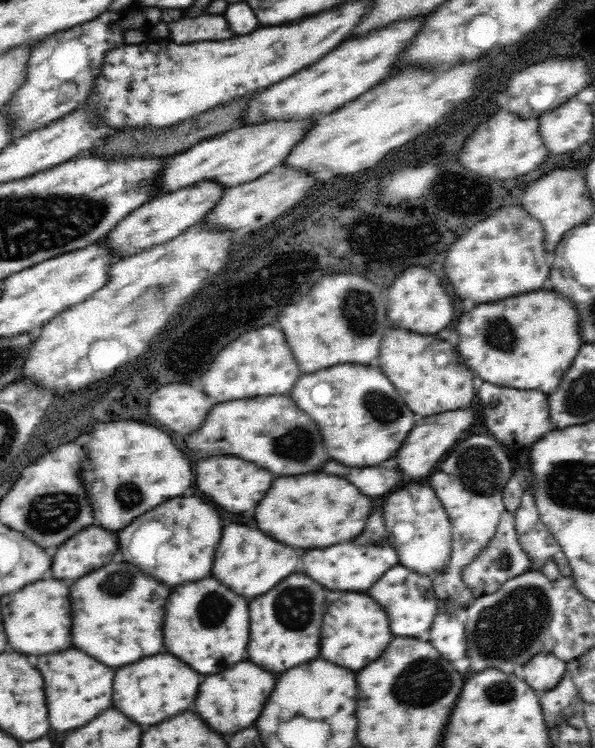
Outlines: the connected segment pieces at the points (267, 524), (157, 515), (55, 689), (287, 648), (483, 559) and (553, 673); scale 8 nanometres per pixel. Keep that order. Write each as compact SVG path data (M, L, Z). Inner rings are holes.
M300 474L274 480L274 486L270 486L266 498L258 504L254 518L264 534L288 546L326 548L362 534L370 510L372 500L362 496L346 478L332 474Z
M198 496L172 498L164 504L160 504L158 508L142 514L142 518L138 518L138 522L132 522L130 526L124 528L124 532L116 534L117 539L130 541L128 532L138 530L138 526L142 526L144 522L150 522L150 520L158 520L158 522L166 524L168 528L172 528L174 534L158 546L156 566L154 566L154 570L150 570L149 574L172 587L210 576L214 554L216 554L216 548L218 548L220 536L222 536L222 518L220 518L220 512L214 506L206 504Z
M62 650L58 654L38 656L38 670L42 670L46 684L50 726L58 732L80 728L88 720L94 720L102 708L112 706L114 668L108 668L82 650Z
M290 574L272 590L250 602L250 644L248 654L270 672L284 672L292 666L314 660L320 654L320 628L328 590L306 574Z
M506 509L502 517L500 517L495 535L489 542L489 545L479 554L478 558L474 559L465 568L463 578L465 579L465 583L470 588L473 588L474 596L479 597L492 594L506 581L532 570L532 559L522 548L521 542L518 542L515 514L510 513Z
M538 652L522 665L524 680L539 693L552 690L567 670L566 662L552 652Z

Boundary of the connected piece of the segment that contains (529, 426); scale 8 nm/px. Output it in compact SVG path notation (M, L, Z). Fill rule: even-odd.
M484 382L480 391L476 394L476 400L481 407L482 423L490 434L496 437L507 450L520 448L520 446L532 445L540 440L546 432L552 432L552 424L549 413L549 398L540 390L528 388L510 388L491 382Z

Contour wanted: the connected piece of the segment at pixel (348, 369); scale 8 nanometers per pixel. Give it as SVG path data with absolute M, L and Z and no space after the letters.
M334 366L304 374L290 392L294 402L317 422L332 460L344 466L374 466L394 456L419 416L410 410L393 382L374 366Z

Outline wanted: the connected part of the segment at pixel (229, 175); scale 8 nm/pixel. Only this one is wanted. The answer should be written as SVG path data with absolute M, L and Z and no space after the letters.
M318 116L294 120L267 119L258 124L242 124L232 130L202 139L185 151L170 156L161 174L161 192L174 192L200 180L217 180L224 186L252 182L273 168L285 164L293 148L313 129Z

